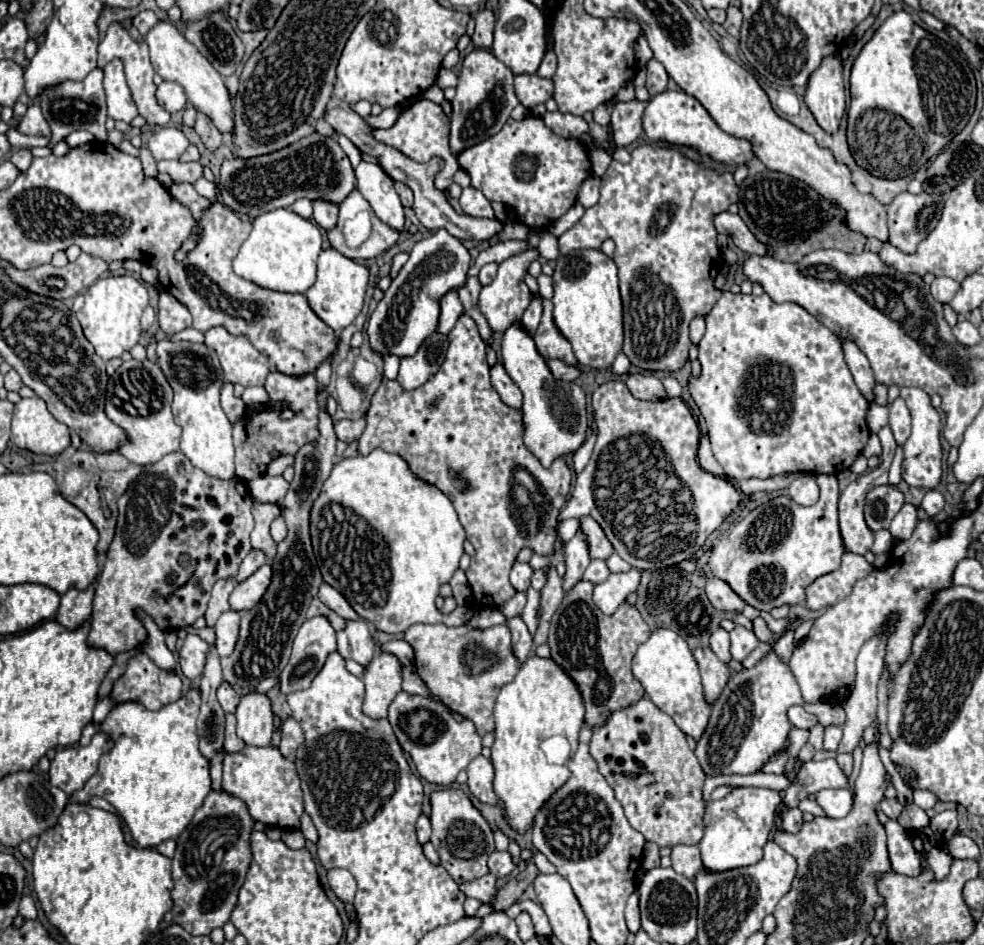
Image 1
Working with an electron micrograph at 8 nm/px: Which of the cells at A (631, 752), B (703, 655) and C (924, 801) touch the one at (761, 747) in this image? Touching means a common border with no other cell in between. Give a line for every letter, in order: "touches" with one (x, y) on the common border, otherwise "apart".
A: touches (699, 764)
B: touches (723, 690)
C: apart

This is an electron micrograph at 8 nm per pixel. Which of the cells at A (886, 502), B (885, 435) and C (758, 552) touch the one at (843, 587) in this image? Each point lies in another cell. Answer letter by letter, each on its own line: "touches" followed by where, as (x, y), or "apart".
A: apart
B: touches (855, 553)
C: touches (822, 575)

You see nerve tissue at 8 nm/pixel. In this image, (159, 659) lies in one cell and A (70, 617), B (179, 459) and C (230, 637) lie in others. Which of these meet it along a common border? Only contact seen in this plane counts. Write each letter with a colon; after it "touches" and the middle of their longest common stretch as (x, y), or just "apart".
A: apart
B: touches (153, 621)
C: apart

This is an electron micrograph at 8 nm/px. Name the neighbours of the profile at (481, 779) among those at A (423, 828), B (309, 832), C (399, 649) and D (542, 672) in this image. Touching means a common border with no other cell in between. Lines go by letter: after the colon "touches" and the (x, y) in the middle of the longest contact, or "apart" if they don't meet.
A: apart
B: apart
C: apart
D: touches (493, 780)

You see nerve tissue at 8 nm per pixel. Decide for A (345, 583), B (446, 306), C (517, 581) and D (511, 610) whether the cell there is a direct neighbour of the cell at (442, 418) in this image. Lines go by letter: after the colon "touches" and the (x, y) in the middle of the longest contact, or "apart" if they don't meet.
A: touches (425, 481)
B: touches (454, 323)
C: touches (508, 577)
D: touches (507, 600)

